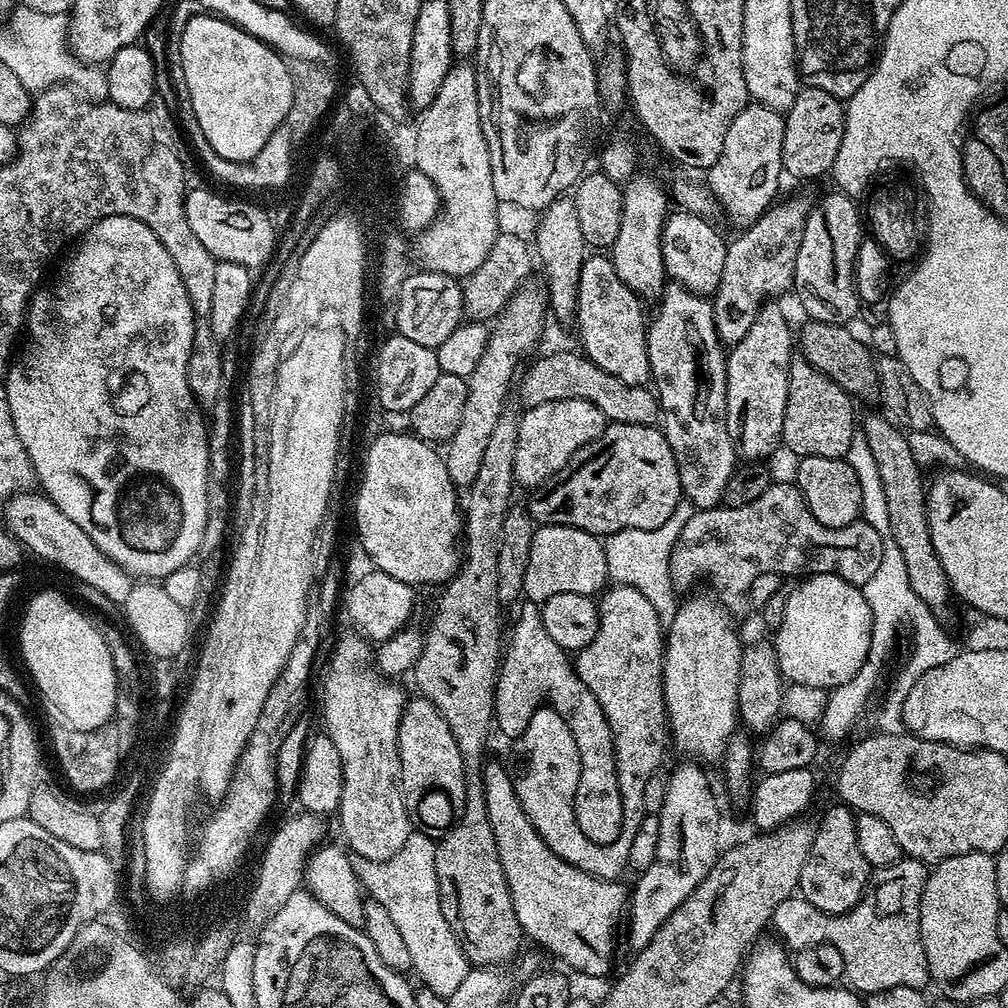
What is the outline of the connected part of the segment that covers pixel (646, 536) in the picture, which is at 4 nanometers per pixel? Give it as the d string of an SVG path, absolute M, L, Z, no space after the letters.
M682 498L678 506L674 506L674 514L670 514L670 518L662 522L662 526L654 530L618 530L602 540L609 581L613 585L625 584L641 592L650 602L650 606L654 606L654 614L658 616L658 622L662 626L674 622L678 593L670 578L670 558L693 511L692 503Z

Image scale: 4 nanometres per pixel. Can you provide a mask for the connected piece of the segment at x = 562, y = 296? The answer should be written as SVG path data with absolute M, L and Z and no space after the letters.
M561 198L539 213L539 224L534 235L534 252L538 257L538 264L544 267L544 278L548 282L546 289L547 307L550 309L551 319L556 319L562 327L571 329L576 323L576 307L578 306L578 278L586 259L586 245L582 238L582 229L578 222L578 210L571 198Z

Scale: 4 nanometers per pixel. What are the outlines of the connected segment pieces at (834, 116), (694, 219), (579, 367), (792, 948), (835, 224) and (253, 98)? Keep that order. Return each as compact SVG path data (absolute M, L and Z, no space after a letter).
M801 87L798 98L794 98L794 106L790 106L784 116L782 162L787 175L792 175L796 180L816 180L831 173L838 158L838 146L842 146L844 110L841 97L826 94L826 90Z
M683 210L669 211L664 223L664 241L662 242L662 258L664 271L673 281L700 296L711 297L718 290L718 282L722 282L722 270L726 267L725 237L720 237L718 229L712 225L711 219L696 216Z
M579 351L552 352L533 362L520 382L520 400L525 409L542 406L546 402L558 402L578 398L598 406L605 421L614 424L655 425L661 419L660 400L648 386L630 386L614 374L606 374L602 366L594 366L588 357Z
M911 858L875 869L864 889L864 897L840 916L818 910L804 896L793 894L774 910L771 931L780 935L779 943L792 954L806 950L806 946L834 946L842 954L847 983L857 993L890 990L894 986L923 989L930 977L920 937L920 903L928 874L923 862Z
M832 190L829 196L824 196L817 204L811 205L806 218L806 230L802 234L802 246L798 246L798 258L794 262L794 296L800 299L805 317L831 324L847 325L852 322L848 320L855 318L856 311L861 311L860 298L856 294L856 251L862 239L860 233L862 212L860 216L856 203L853 197L845 196L839 190Z
M211 14L190 18L182 33L181 54L194 118L198 118L198 126L202 126L202 134L206 134L206 142L210 142L214 154L234 162L254 158L266 145L270 134L285 123L290 110L294 84L286 62L275 49L244 32L238 25Z

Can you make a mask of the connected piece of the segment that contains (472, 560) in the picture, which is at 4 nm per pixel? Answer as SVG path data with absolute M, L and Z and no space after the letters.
M504 414L500 417L500 421L498 422L498 426L494 426L494 434L490 434L490 442L486 445L486 451L482 454L482 466L478 470L478 478L474 478L474 482L472 483L471 488L467 489L466 496L468 496L468 504L466 500L466 507L463 509L462 512L462 559L460 561L460 568L456 571L455 576L452 577L451 580L448 581L447 584L443 585L442 591L444 592L440 596L440 602L436 606L436 613L432 616L432 625L429 626L428 632L425 631L423 633L424 637L424 646L422 648L422 654L416 660L416 665L412 667L412 671L410 673L411 679L416 679L416 688L421 697L423 699L428 700L433 706L438 710L438 714L442 714L442 718L446 718L446 726L450 726L450 734L454 734L454 742L458 746L458 750L460 751L460 756L464 759L464 777L466 778L466 806L462 810L462 814L460 815L460 821L454 825L453 828L449 830L449 832L444 833L443 836L439 837L438 843L436 845L436 873L438 874L438 894L440 895L440 905L442 906L442 918L446 918L446 922L450 922L450 930L454 930L454 938L460 943L462 946L462 950L466 954L466 958L468 959L469 965L472 966L504 966L500 964L504 964L507 960L512 960L515 958L516 955L520 952L520 943L525 943L526 937L524 931L522 930L522 926L518 922L518 914L514 914L514 902L510 898L510 886L506 882L506 874L502 874L502 862L498 858L498 845L494 843L494 830L490 826L490 818L486 818L486 798L484 797L484 769L482 767L482 761L485 759L484 756L484 743L488 740L488 728L489 732L490 729L493 727L494 724L494 713L496 711L496 674L500 670L500 662L502 659L502 632L500 636L500 611L502 611L502 605L500 603L500 599L498 598L498 550L502 550L502 522L506 522L506 514L508 511L513 507L514 501L512 501L512 488L514 489L514 481L516 479L516 475L514 474L514 456L515 451L518 450L518 430L520 429L517 417L514 415L509 416L509 414Z

